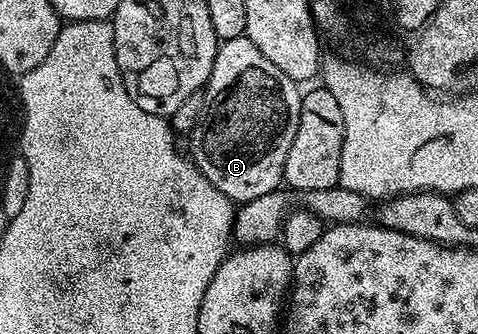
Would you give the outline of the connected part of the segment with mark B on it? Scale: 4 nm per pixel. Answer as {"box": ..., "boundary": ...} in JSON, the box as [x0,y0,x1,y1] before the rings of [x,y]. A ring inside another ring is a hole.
{"box":[189,34,303,205],"boundary":[[[244,34],[220,43],[217,54],[213,58],[213,70],[209,74],[202,93],[203,113],[199,116],[199,123],[189,134],[189,140],[191,140],[189,156],[195,167],[201,170],[201,174],[205,174],[205,178],[209,178],[209,182],[213,182],[213,186],[217,186],[217,190],[221,190],[221,194],[225,194],[230,200],[234,200],[236,205],[247,204],[253,198],[261,198],[261,194],[276,191],[283,184],[285,158],[289,158],[289,146],[293,146],[293,137],[297,135],[297,122],[303,101],[300,85],[296,81],[290,80],[285,74],[281,74],[281,70],[277,70],[277,66],[273,66],[273,62],[269,62],[269,58],[265,58],[265,54],[261,54],[261,50],[257,50],[257,46],[253,46],[253,42]]]}

